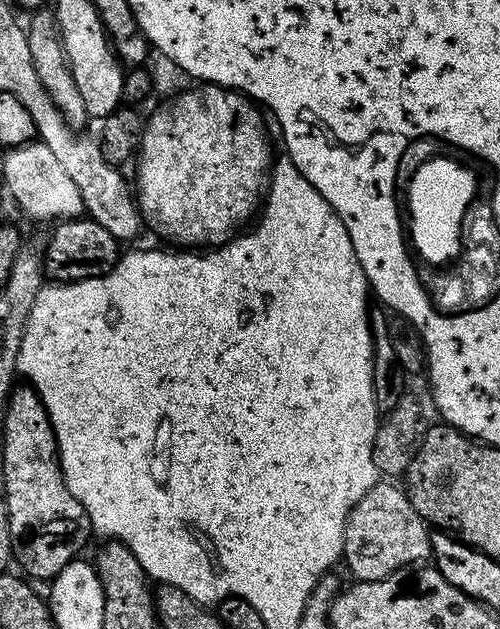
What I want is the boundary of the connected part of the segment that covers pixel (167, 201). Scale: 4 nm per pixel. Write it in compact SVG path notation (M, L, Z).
M206 84L203 92L182 92L175 100L170 100L159 112L154 112L145 121L142 130L142 143L136 153L138 160L138 188L136 184L136 203L140 213L140 220L146 224L162 240L171 240L174 246L189 246L194 250L213 250L221 245L229 244L239 235L242 223L250 215L259 211L264 197L270 187L270 170L272 155L270 156L270 140L266 137L266 128L262 125L261 116L252 108L249 97L237 90L219 88L216 84Z

